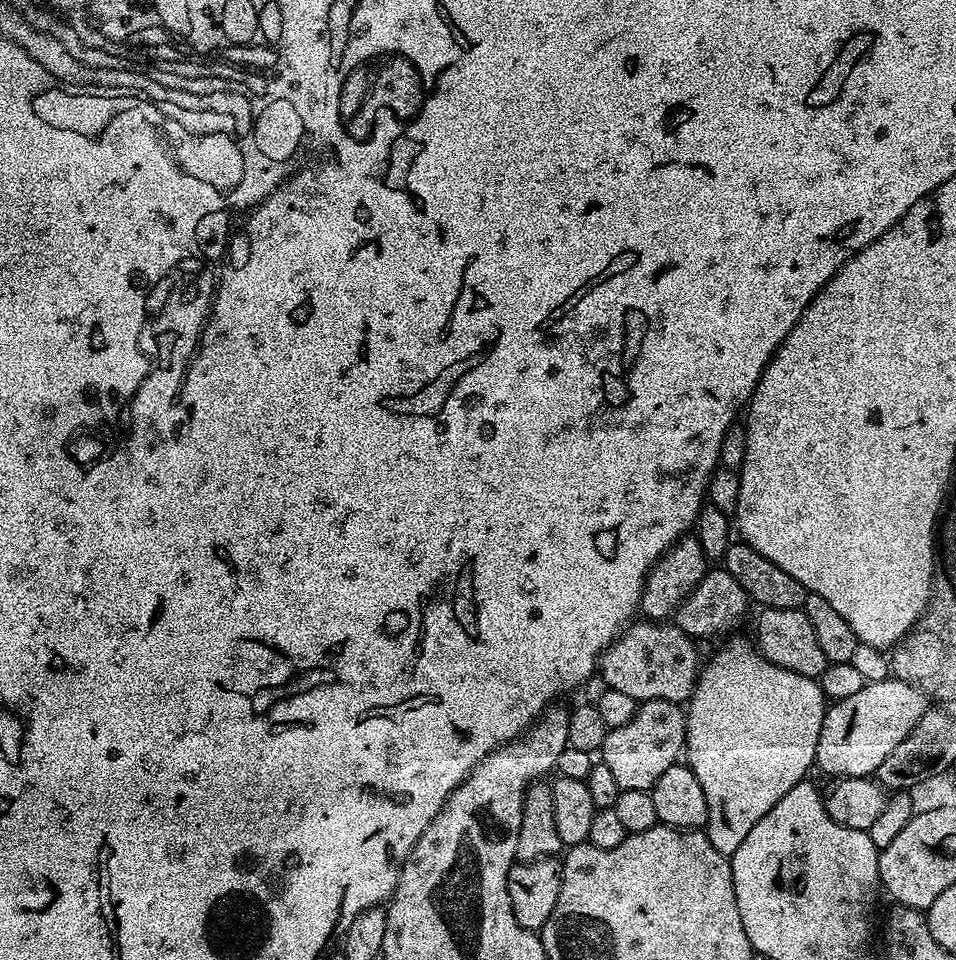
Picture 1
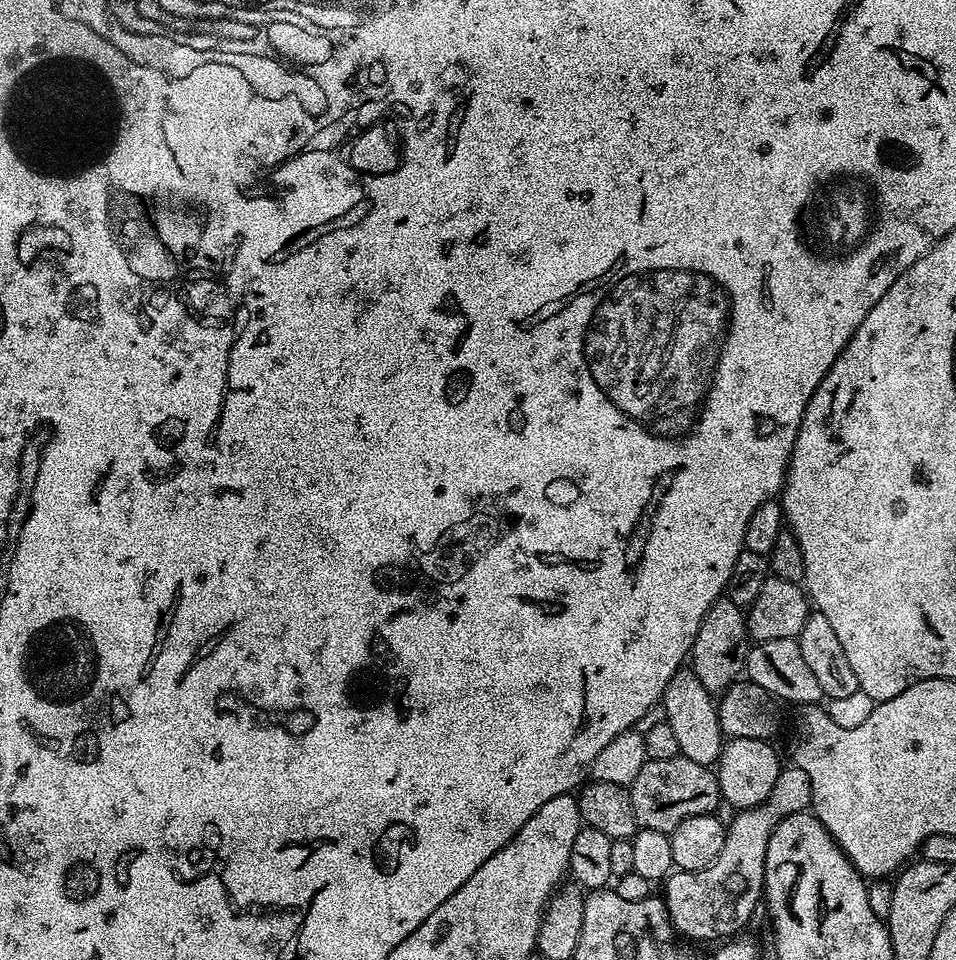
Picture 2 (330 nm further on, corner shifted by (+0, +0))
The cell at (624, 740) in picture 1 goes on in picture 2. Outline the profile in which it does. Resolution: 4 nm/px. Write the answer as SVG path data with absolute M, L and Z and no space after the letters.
M685 756L647 760L638 770L638 778L630 785L633 812L640 828L649 828L671 834L686 818L698 814L715 813L722 804L720 784L711 767L690 762Z

